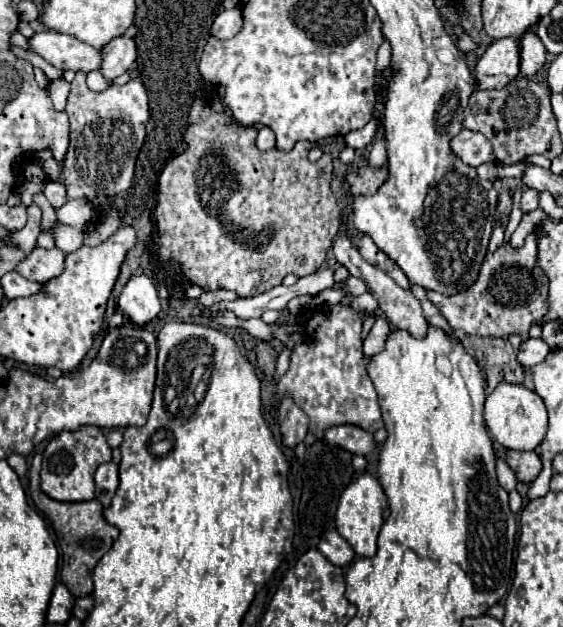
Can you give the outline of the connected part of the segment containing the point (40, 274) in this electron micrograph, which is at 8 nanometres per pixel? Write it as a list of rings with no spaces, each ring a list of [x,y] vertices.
[[[35,248],[19,266],[17,272],[33,282],[47,282],[63,272],[63,258],[65,254],[59,248],[45,250],[45,248]]]

